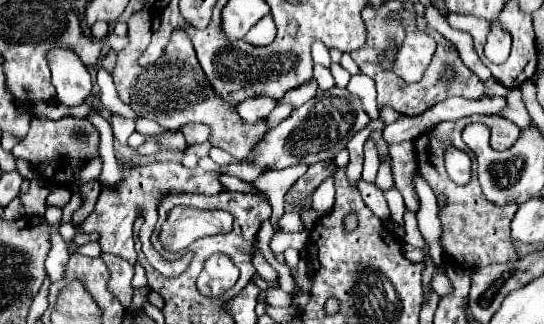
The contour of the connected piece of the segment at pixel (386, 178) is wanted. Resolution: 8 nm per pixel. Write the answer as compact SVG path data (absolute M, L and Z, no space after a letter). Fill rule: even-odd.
M382 163L380 165L380 171L378 171L378 177L376 177L376 187L380 187L382 191L384 189L390 189L394 185L394 177L392 177L392 171L390 171L390 165L388 163Z

